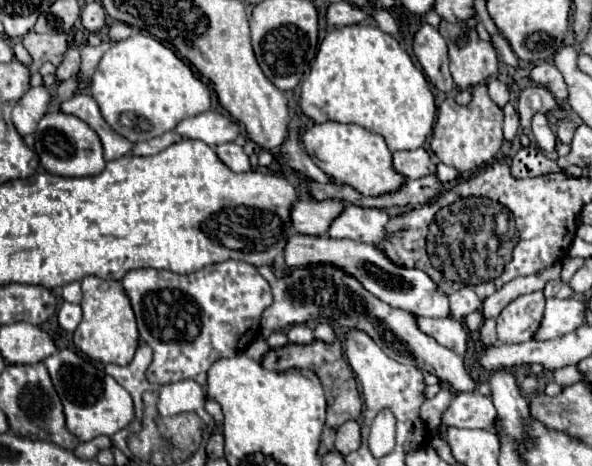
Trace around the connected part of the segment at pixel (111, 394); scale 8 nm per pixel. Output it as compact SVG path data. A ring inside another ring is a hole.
M58 350L52 356L44 360L52 384L62 400L64 416L66 416L66 428L82 442L92 440L96 436L112 436L118 430L126 428L134 420L134 406L130 394L104 372L100 364L94 364L88 358L82 358L80 354L72 350Z

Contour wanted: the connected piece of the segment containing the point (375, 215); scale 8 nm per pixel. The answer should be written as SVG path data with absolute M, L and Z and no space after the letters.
M344 204L342 212L332 220L328 234L332 238L352 238L366 244L378 244L386 238L386 222L390 216L378 208L362 208Z

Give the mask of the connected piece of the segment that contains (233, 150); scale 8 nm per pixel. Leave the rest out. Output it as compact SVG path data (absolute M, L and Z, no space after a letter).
M230 142L230 144L220 144L216 146L216 154L218 158L232 170L232 172L248 172L250 170L250 162L248 156L244 154L242 146Z

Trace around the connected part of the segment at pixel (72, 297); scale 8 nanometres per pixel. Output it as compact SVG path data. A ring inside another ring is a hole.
M70 282L64 286L62 290L62 298L66 302L74 302L74 304L80 304L80 282Z

